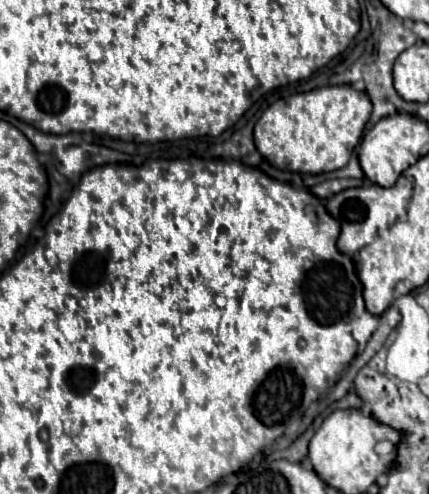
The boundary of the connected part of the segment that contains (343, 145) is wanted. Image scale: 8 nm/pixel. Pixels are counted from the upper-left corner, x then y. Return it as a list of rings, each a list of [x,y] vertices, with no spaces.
[[[350,85],[322,87],[272,103],[254,127],[256,149],[276,169],[296,173],[328,173],[348,165],[370,117],[370,99]]]

